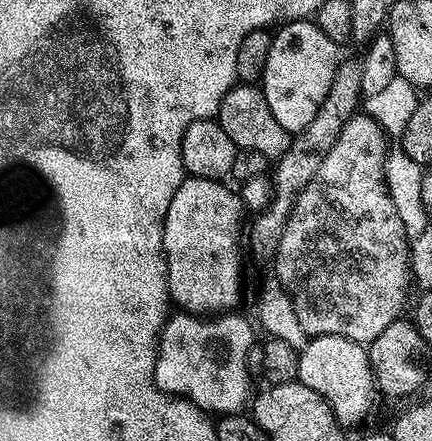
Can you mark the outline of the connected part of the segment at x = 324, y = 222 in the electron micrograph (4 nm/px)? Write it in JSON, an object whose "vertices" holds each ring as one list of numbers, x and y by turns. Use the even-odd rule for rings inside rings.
{"vertices":[[365,114,351,116,344,130,340,130,340,138,336,138,332,150,328,150,324,162,320,162,320,170,316,170,308,186,304,186,295,198,290,217,284,226,284,234,280,234,278,249,272,261,273,275,282,283,282,288,292,298,292,306,296,306,296,318,301,328,306,331,307,337,339,336,348,338,357,344,369,346,376,338,380,338,380,334,387,326,392,326,392,322,403,315,402,307,406,304,406,291,409,290,410,284,412,288,411,241,404,230,404,222,400,222,400,214,396,214,396,206,392,202,386,185,386,153,388,151,386,140,388,140,388,134,372,117]]}

